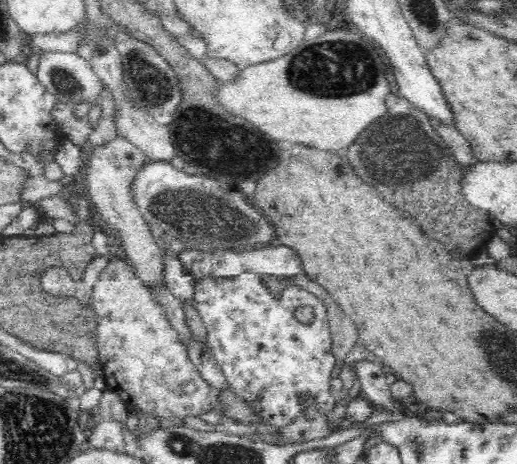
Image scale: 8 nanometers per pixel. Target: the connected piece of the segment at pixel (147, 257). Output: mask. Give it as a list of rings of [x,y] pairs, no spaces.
[[[118,135],[101,146],[92,146],[89,163],[83,166],[82,172],[86,174],[87,192],[90,194],[92,208],[106,221],[109,228],[116,230],[120,242],[120,246],[116,246],[119,254],[129,261],[139,281],[143,282],[151,294],[155,294],[158,289],[167,288],[167,252],[153,236],[133,193],[133,182],[137,180],[142,167],[152,161],[155,160],[152,160],[141,147]]]

